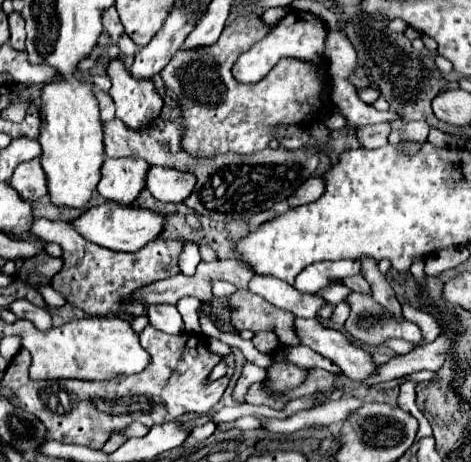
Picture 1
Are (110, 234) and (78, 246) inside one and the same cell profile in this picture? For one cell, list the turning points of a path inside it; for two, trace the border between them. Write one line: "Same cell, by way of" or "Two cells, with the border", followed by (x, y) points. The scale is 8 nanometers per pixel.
Two cells, with the border (71, 222), (75, 226), (76, 231), (79, 231), (80, 235), (83, 235), (88, 241), (97, 243), (100, 247), (113, 249), (114, 251), (131, 253)

